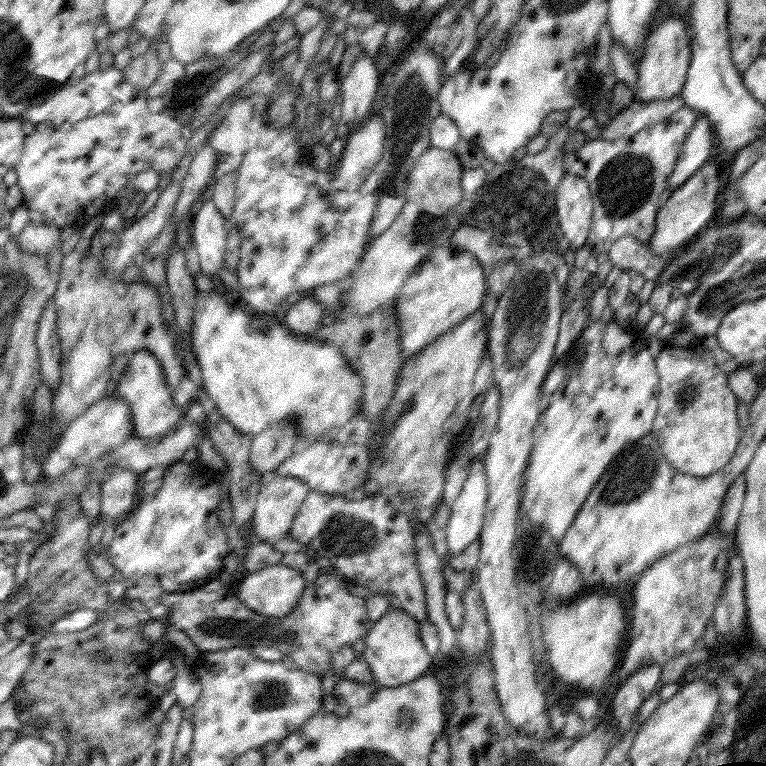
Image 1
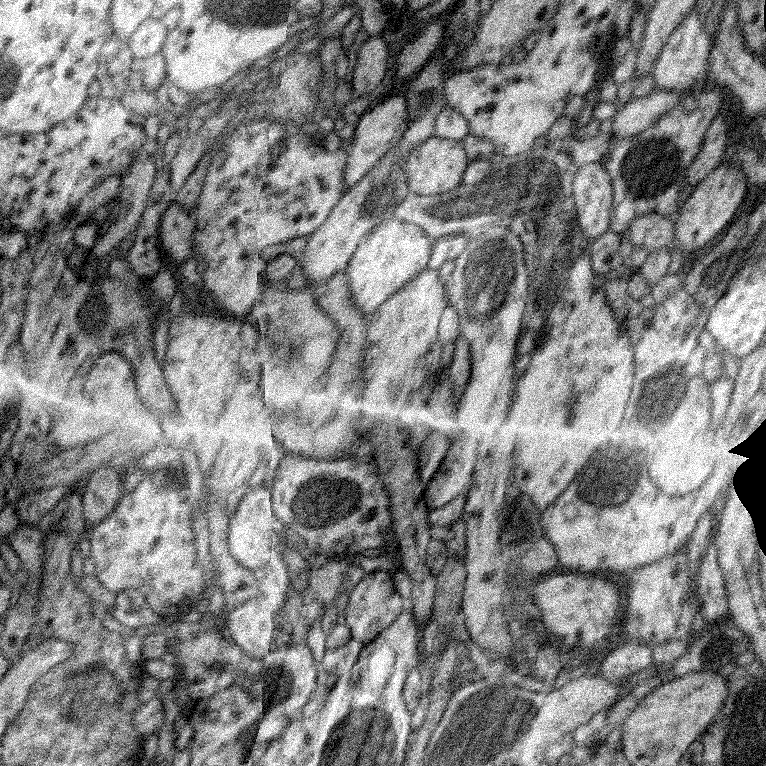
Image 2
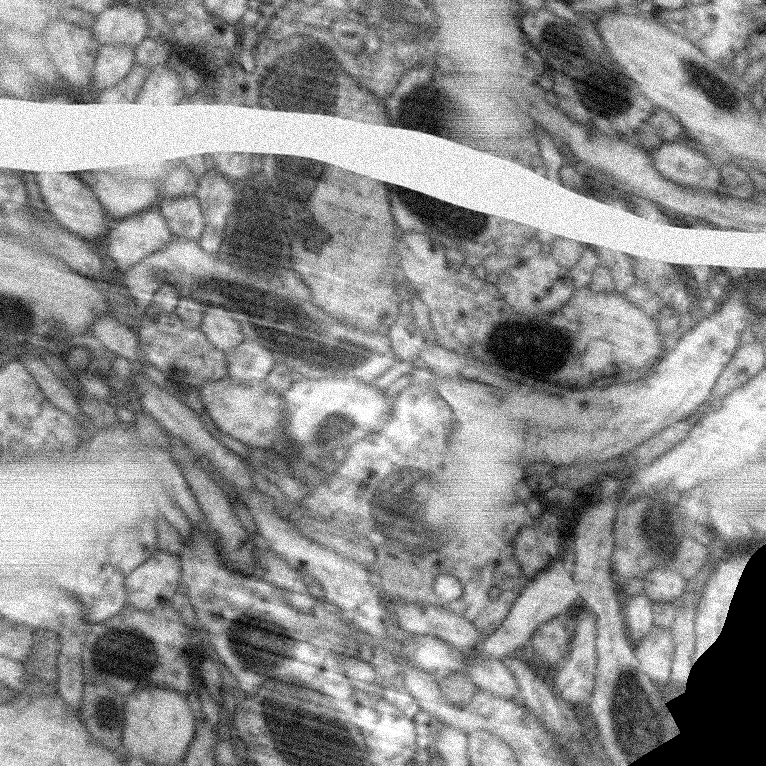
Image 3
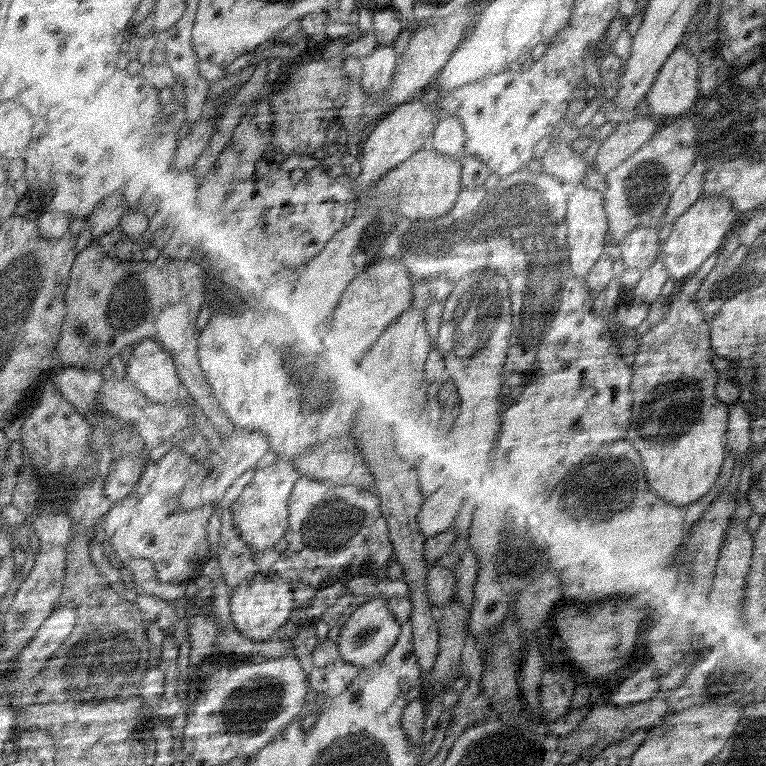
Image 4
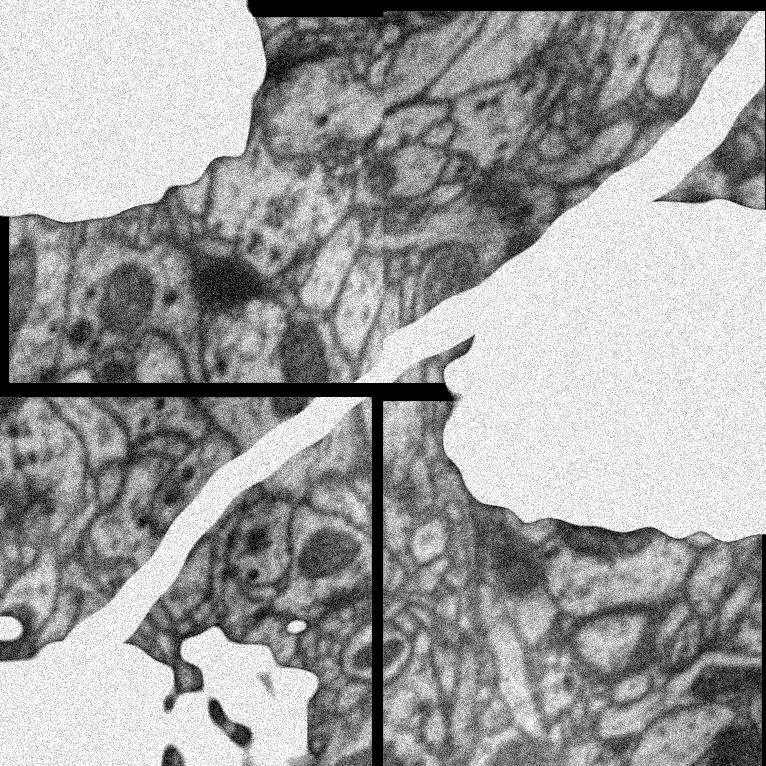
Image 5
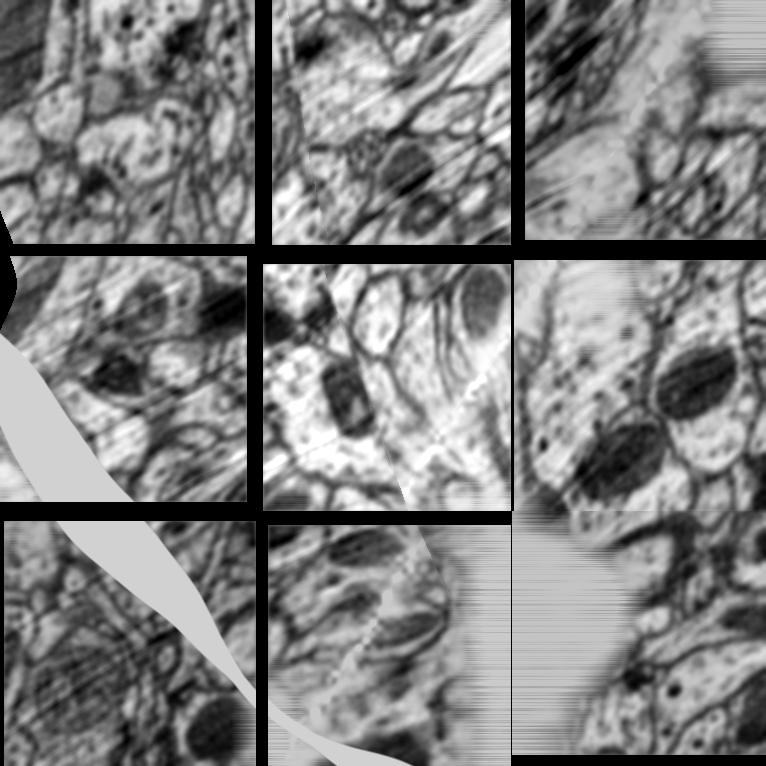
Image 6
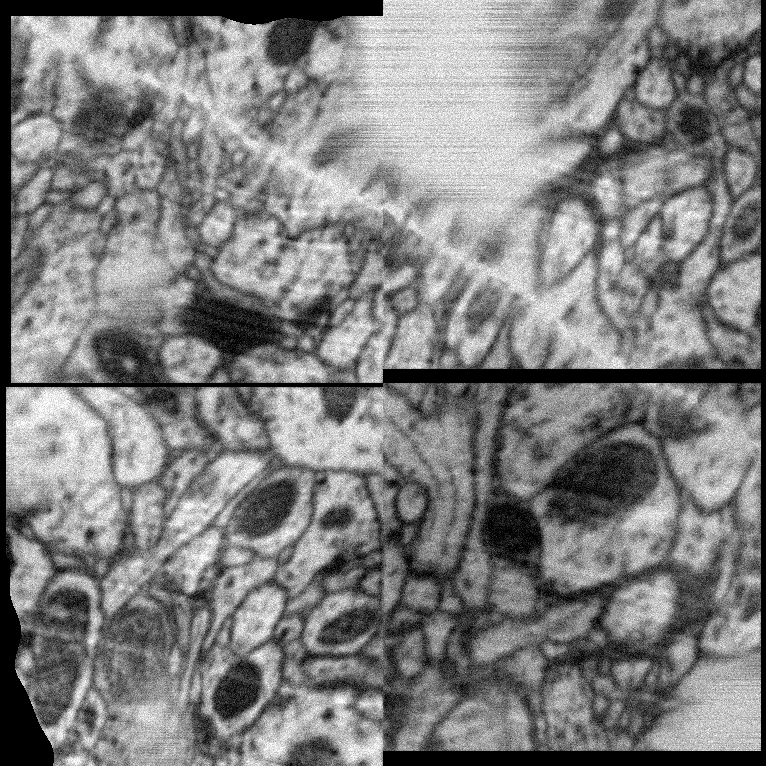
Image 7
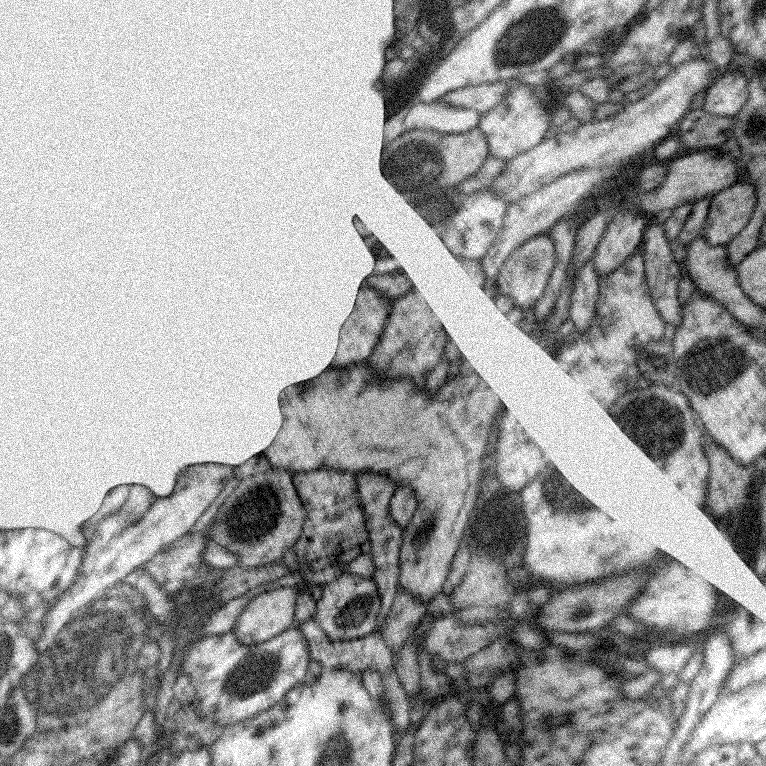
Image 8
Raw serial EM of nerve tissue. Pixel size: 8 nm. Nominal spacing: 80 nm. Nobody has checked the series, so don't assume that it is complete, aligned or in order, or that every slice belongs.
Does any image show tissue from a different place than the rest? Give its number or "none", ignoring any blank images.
3

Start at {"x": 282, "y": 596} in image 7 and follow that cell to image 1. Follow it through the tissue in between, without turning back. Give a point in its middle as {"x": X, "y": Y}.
{"x": 271, "y": 592}

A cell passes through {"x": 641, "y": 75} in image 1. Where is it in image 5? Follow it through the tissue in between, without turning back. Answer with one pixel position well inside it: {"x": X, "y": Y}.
{"x": 664, "y": 76}

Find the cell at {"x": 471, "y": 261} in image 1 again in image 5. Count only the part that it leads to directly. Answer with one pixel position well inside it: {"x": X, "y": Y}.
{"x": 354, "y": 316}

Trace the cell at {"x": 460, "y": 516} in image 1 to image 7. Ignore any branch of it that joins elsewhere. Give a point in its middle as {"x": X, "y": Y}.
{"x": 412, "y": 501}

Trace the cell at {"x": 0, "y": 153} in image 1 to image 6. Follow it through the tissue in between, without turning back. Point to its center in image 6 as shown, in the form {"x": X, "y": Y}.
{"x": 61, "y": 116}

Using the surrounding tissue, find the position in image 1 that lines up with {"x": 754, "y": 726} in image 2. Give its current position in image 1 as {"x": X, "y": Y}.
{"x": 759, "y": 731}

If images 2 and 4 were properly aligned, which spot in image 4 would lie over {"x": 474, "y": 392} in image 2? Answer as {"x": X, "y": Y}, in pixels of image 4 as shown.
{"x": 461, "y": 422}

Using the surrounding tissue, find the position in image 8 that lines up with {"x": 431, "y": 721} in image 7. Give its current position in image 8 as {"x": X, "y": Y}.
{"x": 415, "y": 723}

